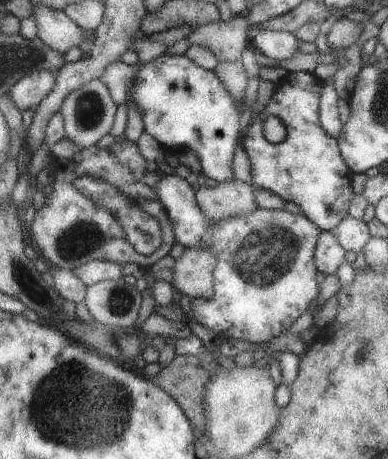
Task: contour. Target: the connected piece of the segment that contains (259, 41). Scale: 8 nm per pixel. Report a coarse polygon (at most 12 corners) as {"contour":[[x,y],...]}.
{"contour":[[258,30],[251,46],[273,60],[299,52],[289,31]]}

